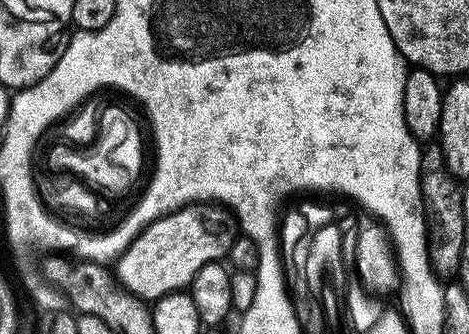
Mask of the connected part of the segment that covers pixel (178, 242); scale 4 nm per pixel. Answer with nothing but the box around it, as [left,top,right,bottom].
[117,203,234,303]

